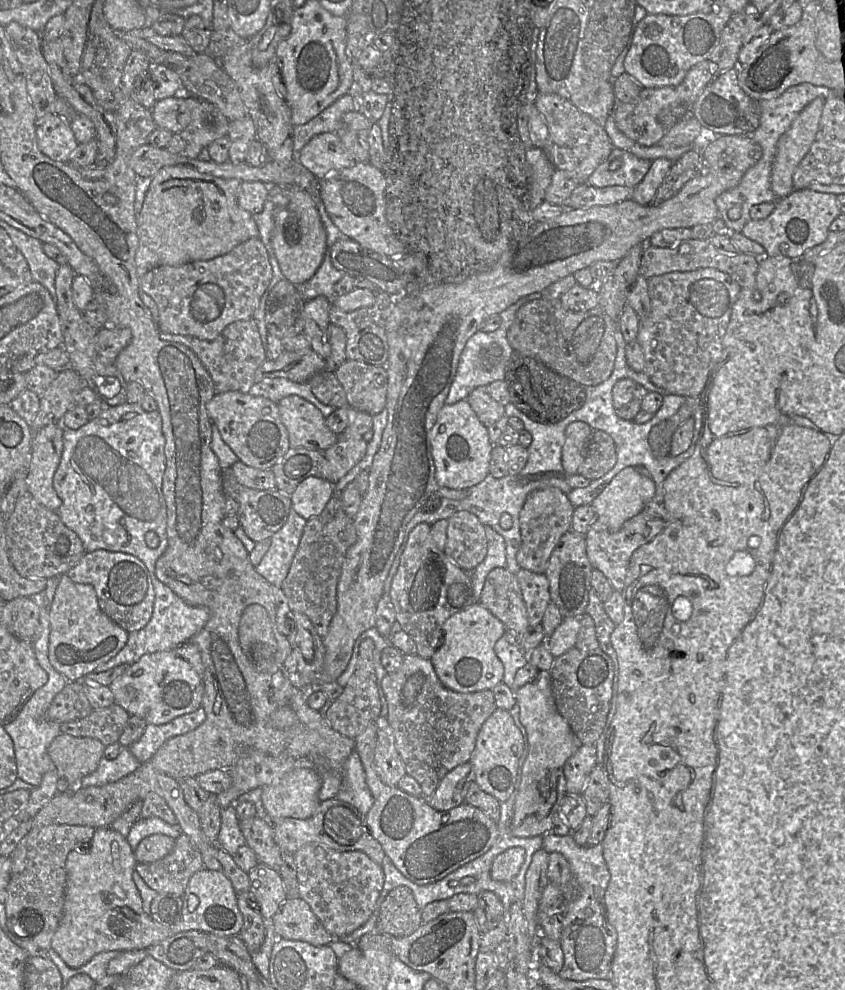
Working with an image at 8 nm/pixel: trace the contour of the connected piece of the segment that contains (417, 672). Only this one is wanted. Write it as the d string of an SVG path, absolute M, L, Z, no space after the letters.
M404 654L400 668L387 673L381 687L388 705L386 719L392 728L395 746L408 775L420 785L426 799L431 797L442 778L459 764L469 762L476 738L483 723L497 709L492 690L459 693L446 688L434 670L430 659Z

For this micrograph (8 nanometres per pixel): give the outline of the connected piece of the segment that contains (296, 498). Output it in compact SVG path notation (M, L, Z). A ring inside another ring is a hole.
M311 476L303 480L290 495L294 511L306 520L319 515L334 493L334 483Z

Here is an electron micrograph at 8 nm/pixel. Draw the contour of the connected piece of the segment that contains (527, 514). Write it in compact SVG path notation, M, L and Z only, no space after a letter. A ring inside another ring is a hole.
M544 488L530 492L520 512L521 545L516 554L518 565L525 570L545 574L550 556L561 537L572 530L575 507L559 488Z

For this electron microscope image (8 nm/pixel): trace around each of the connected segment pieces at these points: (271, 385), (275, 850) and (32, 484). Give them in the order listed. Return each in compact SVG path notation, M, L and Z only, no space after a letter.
M282 377L265 378L256 382L248 393L253 396L268 398L275 403L286 396L298 395L315 405L325 417L336 409L318 400L308 383L294 382Z
M257 816L239 821L245 844L255 853L258 863L278 871L282 863L282 850L274 840L271 821Z
M50 424L34 433L26 475L28 493L53 512L57 512L62 504L53 487L53 476L63 450L62 437L62 424Z

